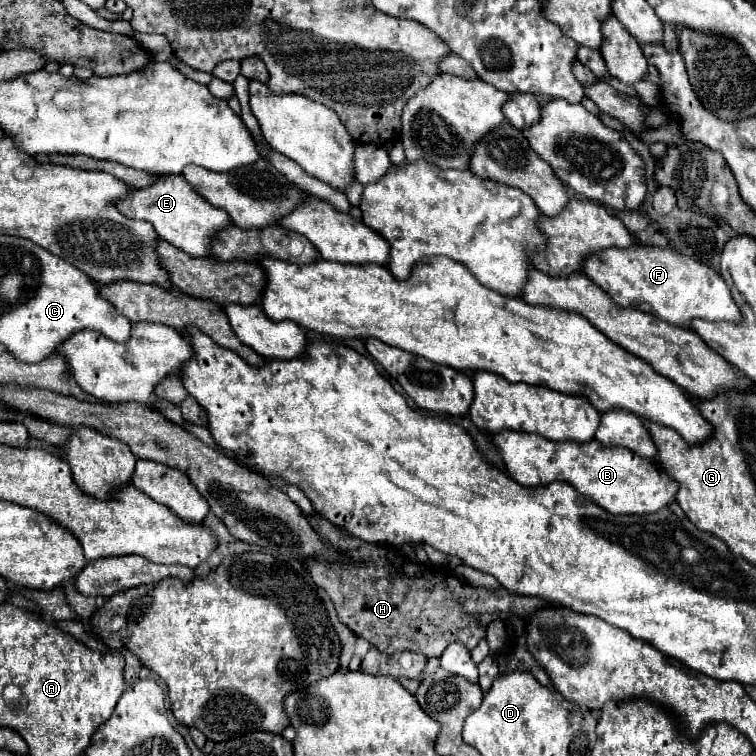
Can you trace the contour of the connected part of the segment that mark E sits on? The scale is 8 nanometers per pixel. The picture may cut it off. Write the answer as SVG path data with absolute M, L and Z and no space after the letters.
M162 175L158 183L146 189L134 189L126 199L118 201L116 205L126 217L144 219L152 223L156 233L162 239L186 251L188 255L194 255L200 259L212 257L214 237L218 235L220 229L230 225L230 215L226 215L226 211L206 203L200 195L196 195L196 191L186 183L186 179L178 175Z

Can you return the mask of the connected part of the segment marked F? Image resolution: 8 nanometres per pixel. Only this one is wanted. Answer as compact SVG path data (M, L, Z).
M642 243L630 249L608 249L590 255L584 263L584 271L618 307L640 309L682 329L690 329L694 319L742 323L742 313L724 279L708 265L700 265L672 249L648 247Z

